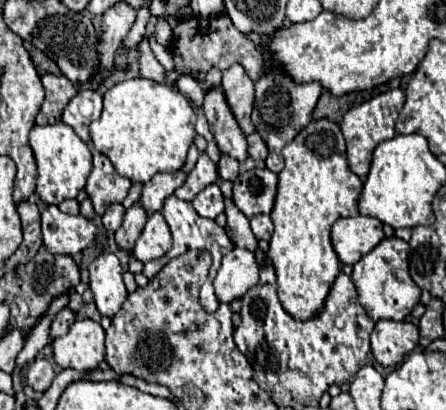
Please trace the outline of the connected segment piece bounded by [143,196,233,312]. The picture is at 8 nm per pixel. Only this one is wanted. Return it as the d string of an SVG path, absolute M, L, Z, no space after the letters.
M169 196L167 200L165 200L165 204L163 204L163 208L161 208L161 214L165 216L165 222L169 224L169 228L171 228L171 236L173 236L173 248L163 256L163 258L157 258L157 260L149 260L147 264L145 264L145 268L143 268L143 274L147 276L147 278L153 278L171 258L175 258L175 256L179 256L179 254L183 254L185 250L189 250L189 248L201 248L201 250L207 250L211 256L213 256L213 266L211 266L211 274L209 274L209 282L205 282L205 288L203 288L203 298L201 298L201 306L207 310L207 312L215 312L217 310L217 306L219 306L219 300L217 300L217 296L215 296L215 290L213 290L213 280L215 280L215 274L217 274L217 268L219 268L219 264L221 264L221 258L227 254L227 252L231 252L233 250L233 242L229 240L229 236L227 236L227 232L225 232L225 228L221 228L221 226L217 226L215 224L215 220L207 220L207 218L201 218L195 210L193 210L193 206L191 206L191 202L185 202L185 200L179 200L179 198L175 198L175 196Z

